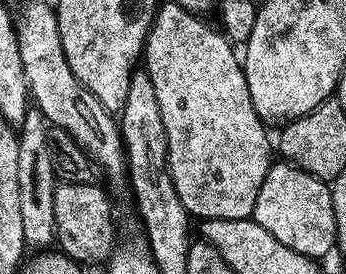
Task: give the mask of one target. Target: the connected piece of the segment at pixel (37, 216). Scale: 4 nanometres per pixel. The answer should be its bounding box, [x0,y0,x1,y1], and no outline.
[18,108,56,249]

